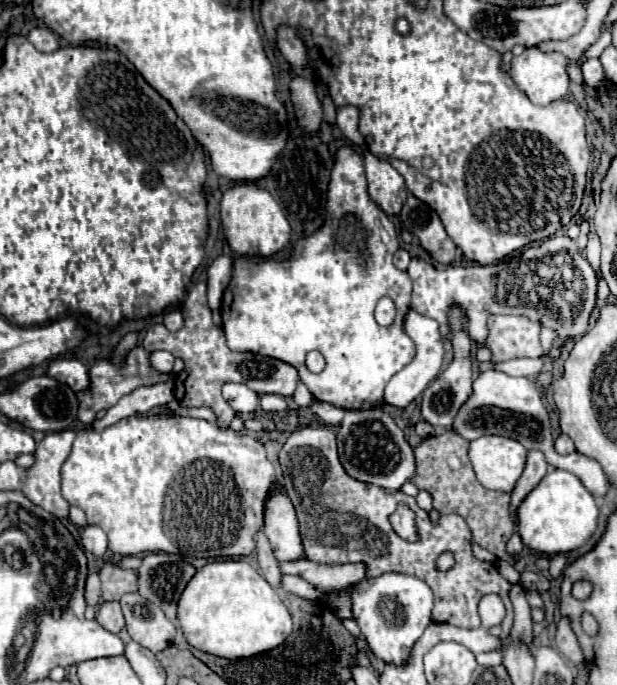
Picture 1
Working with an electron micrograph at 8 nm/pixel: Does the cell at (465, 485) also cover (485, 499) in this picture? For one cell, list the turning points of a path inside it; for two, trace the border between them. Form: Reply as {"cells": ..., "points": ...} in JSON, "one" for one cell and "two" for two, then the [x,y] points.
{"cells":"one","points":[[475,494]]}

